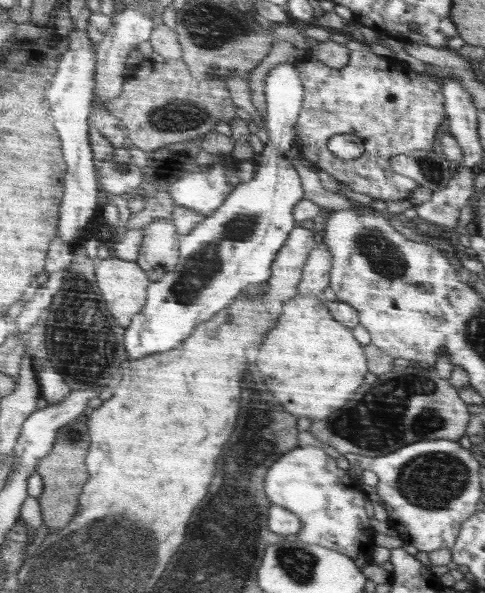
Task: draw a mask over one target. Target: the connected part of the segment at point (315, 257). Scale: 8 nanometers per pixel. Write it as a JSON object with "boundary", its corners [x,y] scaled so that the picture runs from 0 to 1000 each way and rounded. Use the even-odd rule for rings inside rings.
{"boundary":[[[668,408],[641,422],[633,449],[625,450],[625,467],[616,479],[614,496],[652,496],[664,499],[668,486],[678,482],[678,462],[685,452],[685,428]]]}

